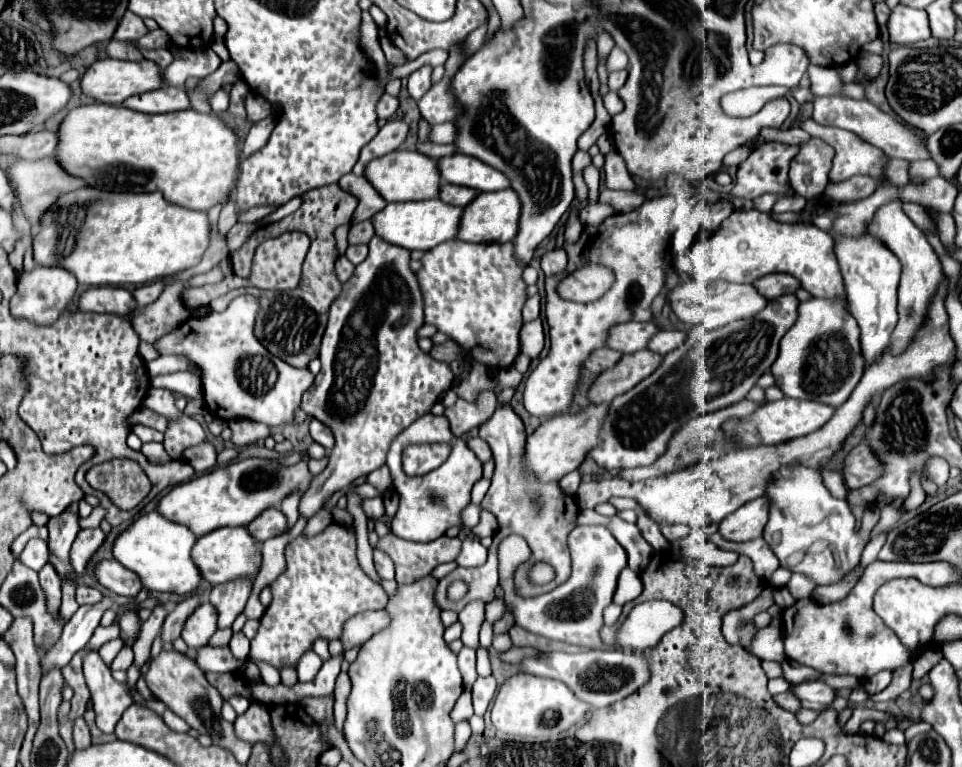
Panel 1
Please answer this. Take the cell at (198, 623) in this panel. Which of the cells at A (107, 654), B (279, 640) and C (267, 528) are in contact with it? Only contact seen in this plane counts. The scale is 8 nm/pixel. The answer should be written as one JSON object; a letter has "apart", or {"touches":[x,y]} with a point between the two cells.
{"A":"apart","B":"apart","C":"apart"}

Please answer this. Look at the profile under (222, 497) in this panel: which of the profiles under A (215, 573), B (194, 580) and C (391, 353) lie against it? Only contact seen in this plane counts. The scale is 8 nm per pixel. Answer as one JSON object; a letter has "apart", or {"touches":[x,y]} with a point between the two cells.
{"A":{"touches":[222,527]},"B":{"touches":[178,522]},"C":{"touches":[308,488]}}

